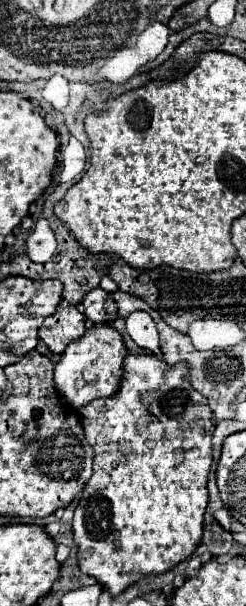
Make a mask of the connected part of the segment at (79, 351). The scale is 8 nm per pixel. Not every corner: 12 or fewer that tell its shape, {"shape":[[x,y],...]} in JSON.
{"shape":[[94,325],[54,365],[58,393],[76,409],[112,397],[128,349]]}

